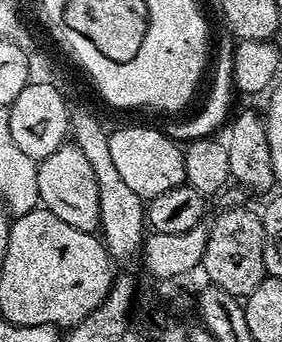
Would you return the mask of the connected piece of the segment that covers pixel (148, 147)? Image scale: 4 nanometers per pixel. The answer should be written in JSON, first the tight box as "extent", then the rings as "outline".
{"extent":[110,127,185,201],"outline":[[[121,127],[110,134],[111,157],[115,160],[115,170],[123,176],[123,181],[143,201],[159,197],[159,193],[167,193],[167,189],[175,189],[185,183],[183,157],[185,152],[182,144],[170,139],[164,130],[153,127]]]}

